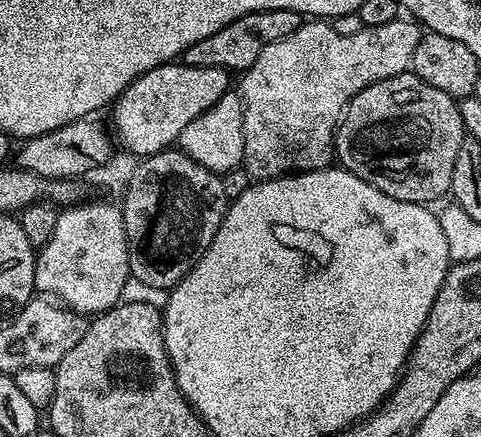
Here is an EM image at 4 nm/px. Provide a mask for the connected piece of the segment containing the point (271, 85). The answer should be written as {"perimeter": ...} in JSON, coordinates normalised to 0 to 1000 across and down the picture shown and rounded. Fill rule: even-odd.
{"perimeter":[[[655,41],[634,50],[601,87],[584,96],[559,96],[526,151],[503,167],[505,183],[493,192],[493,217],[505,227],[509,261],[509,343],[503,382],[514,387],[524,414],[574,412],[578,403],[603,403],[615,394],[649,394],[690,382],[699,364],[696,297],[721,238],[759,197],[817,178],[848,162],[854,135],[867,114],[875,64],[861,43],[832,41],[800,50],[800,59],[759,64],[748,76],[705,78],[694,59]]]}

